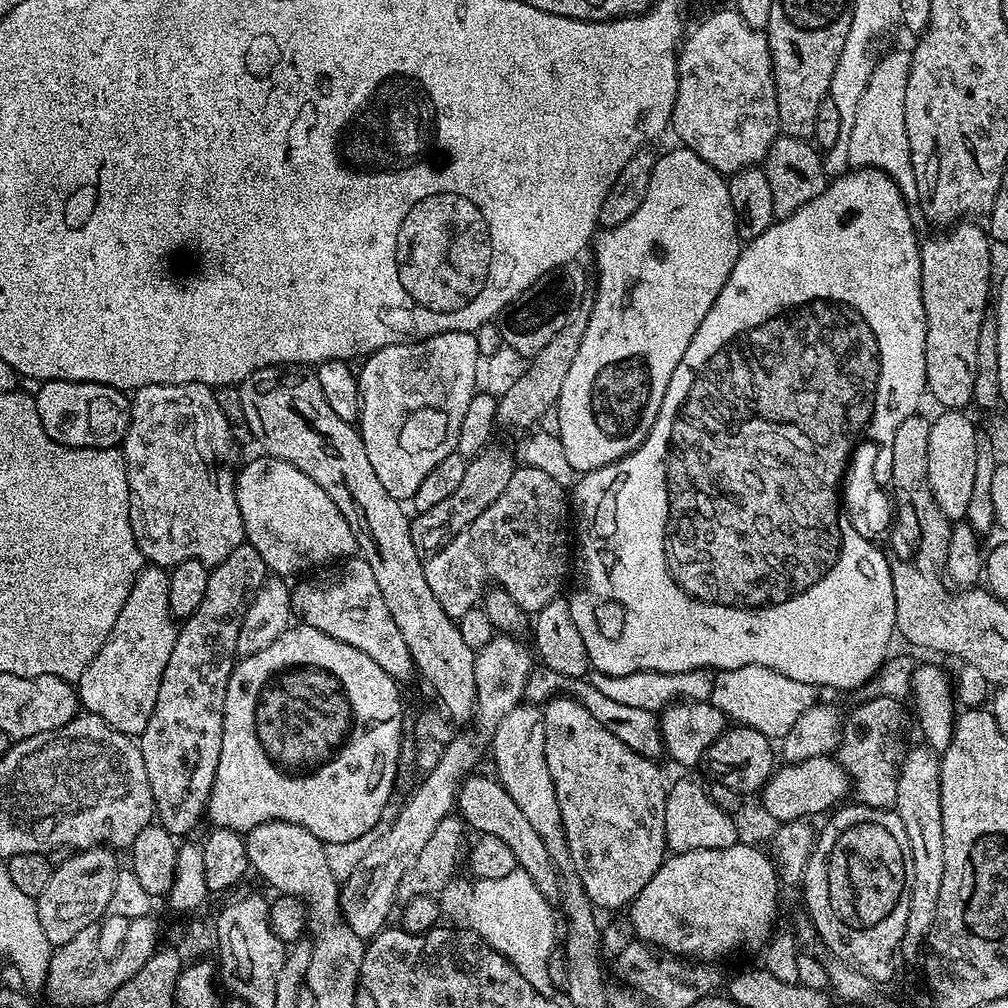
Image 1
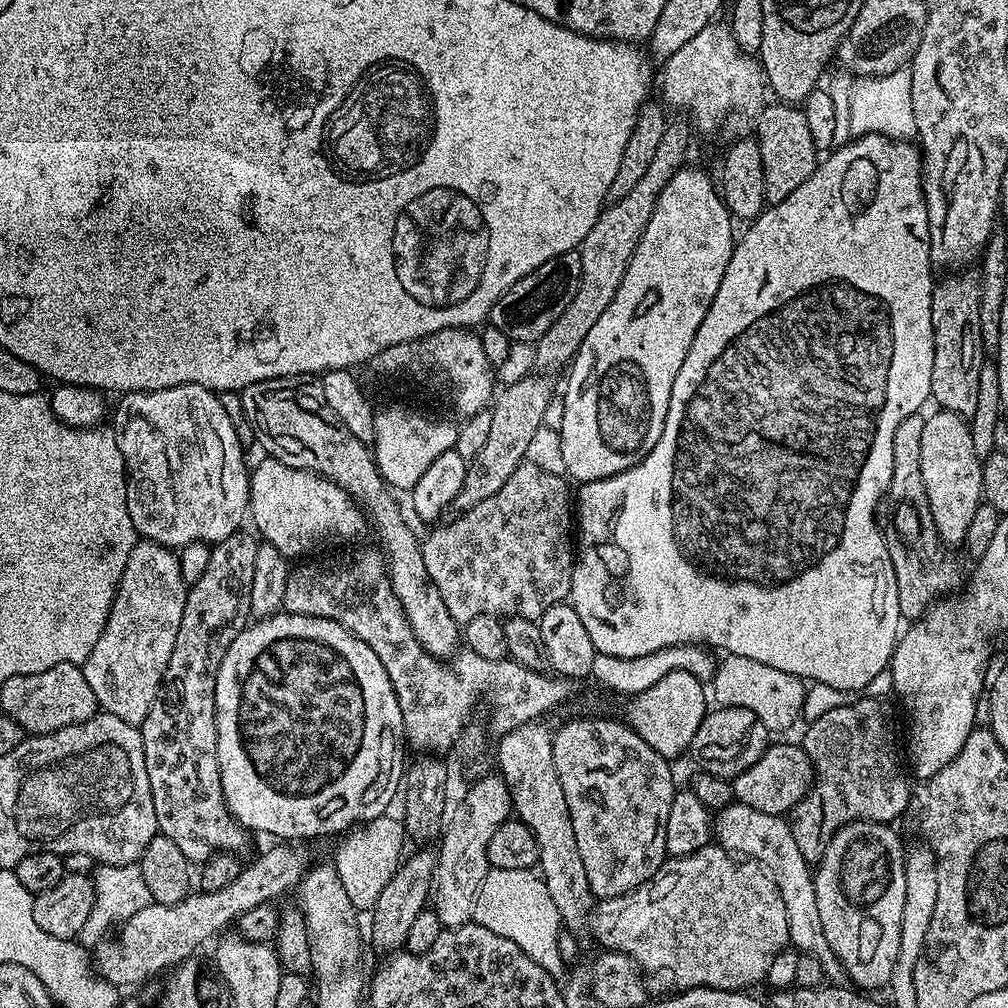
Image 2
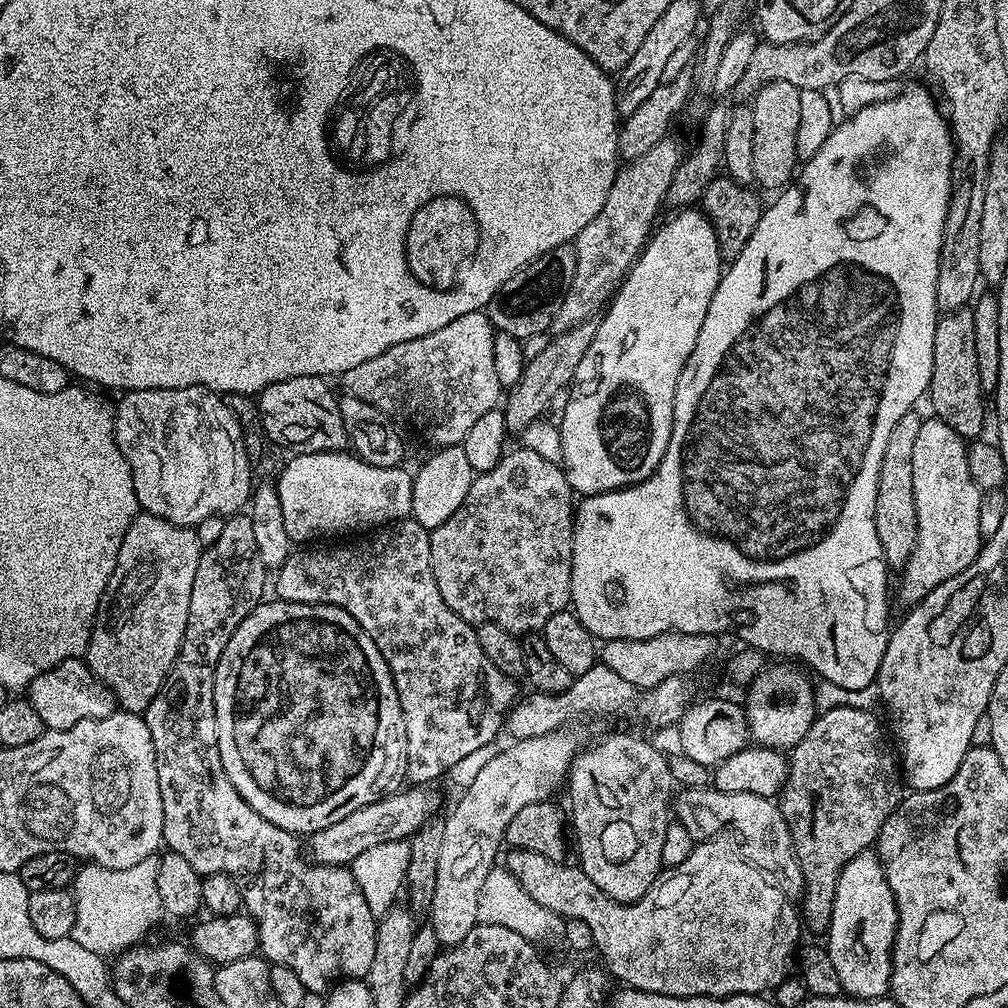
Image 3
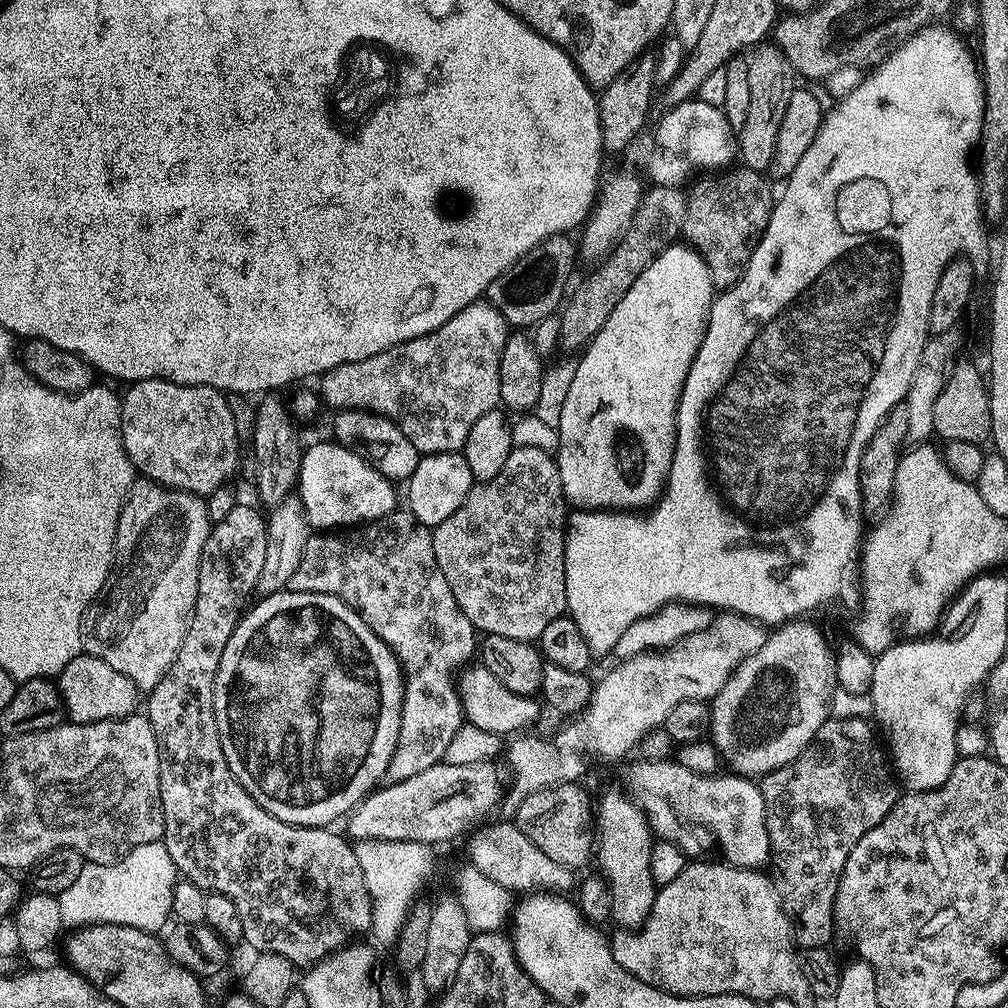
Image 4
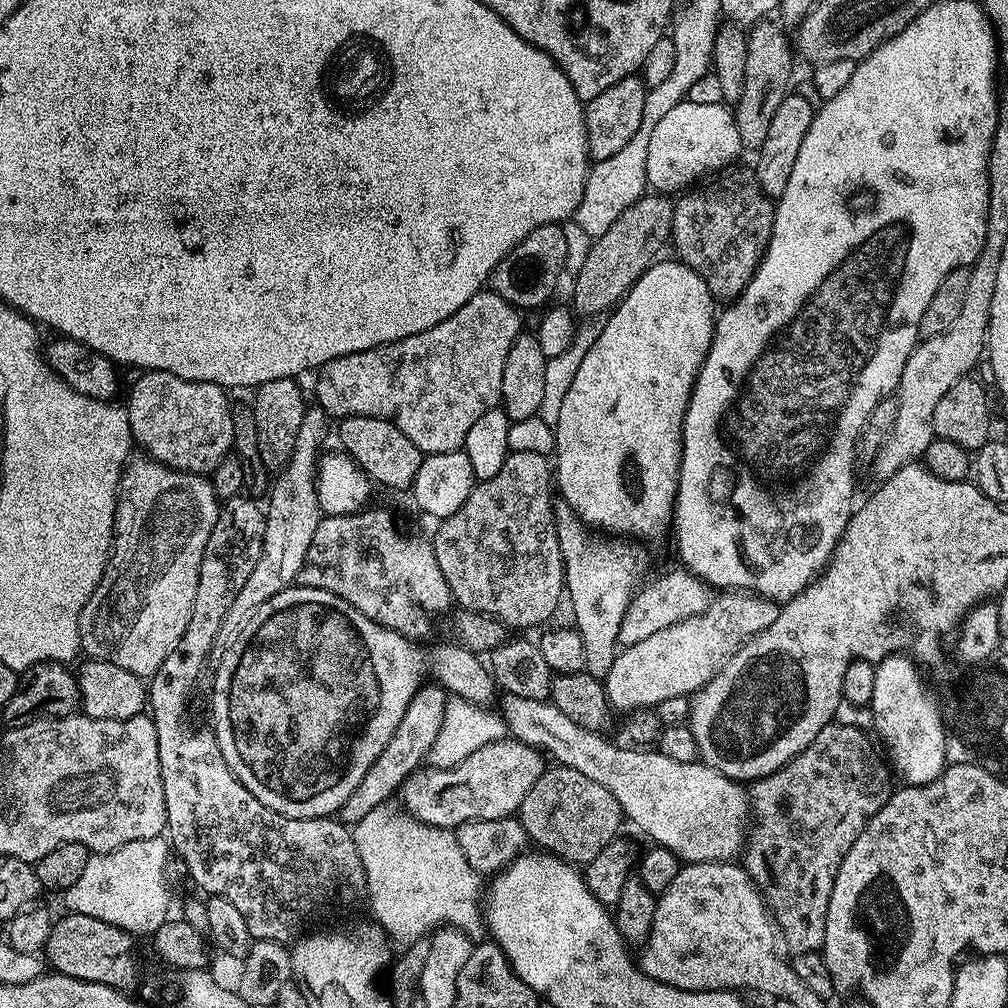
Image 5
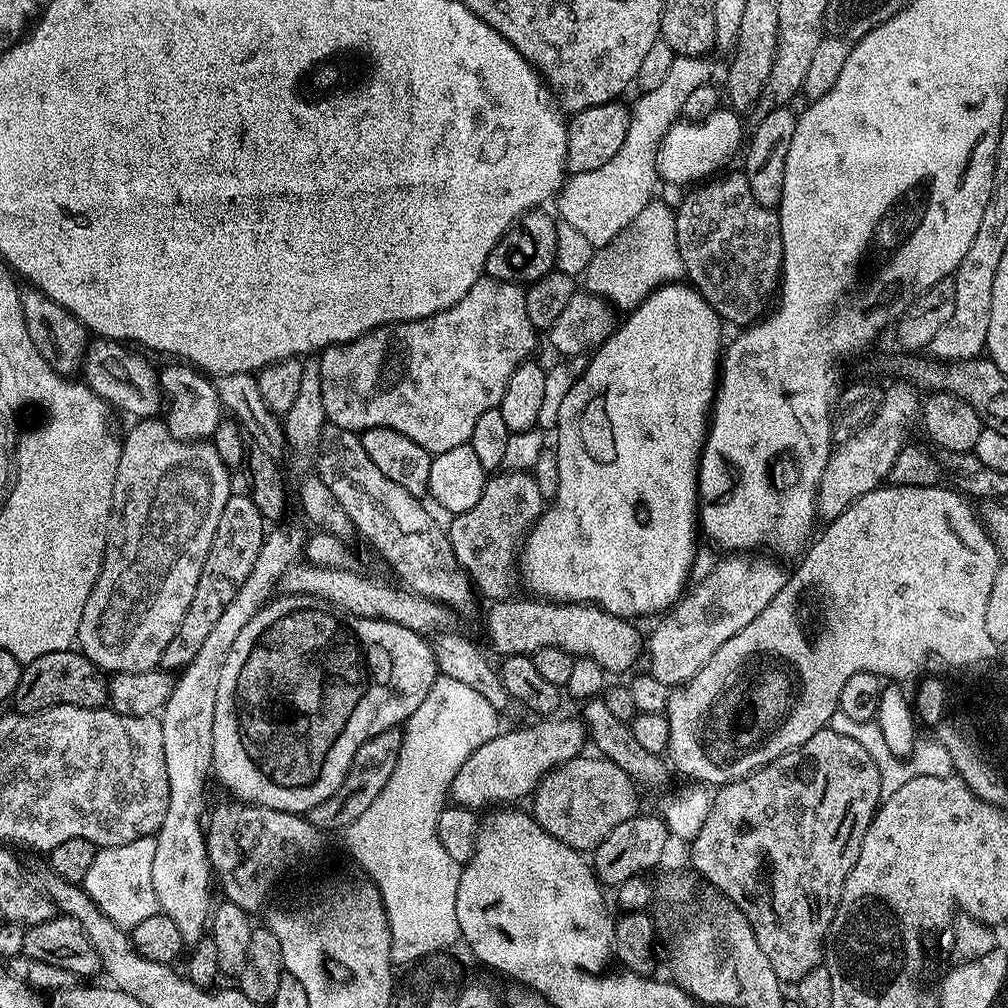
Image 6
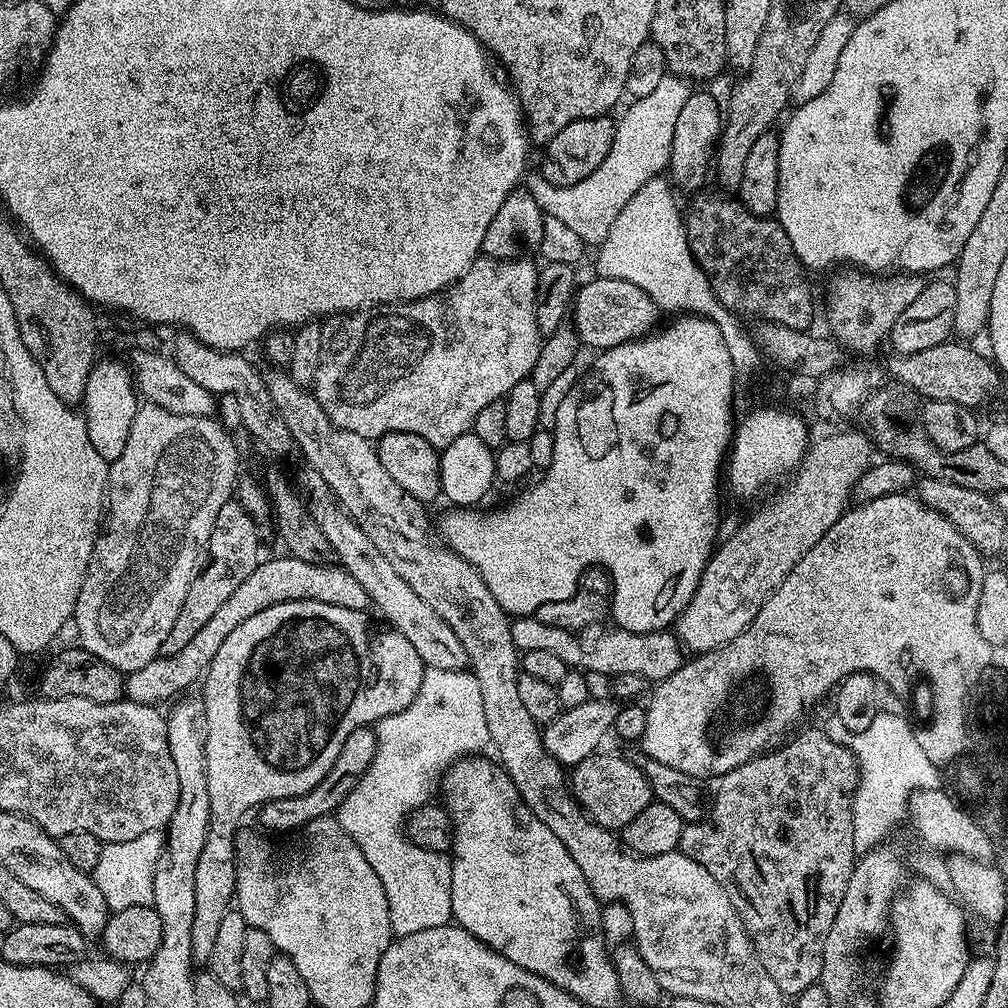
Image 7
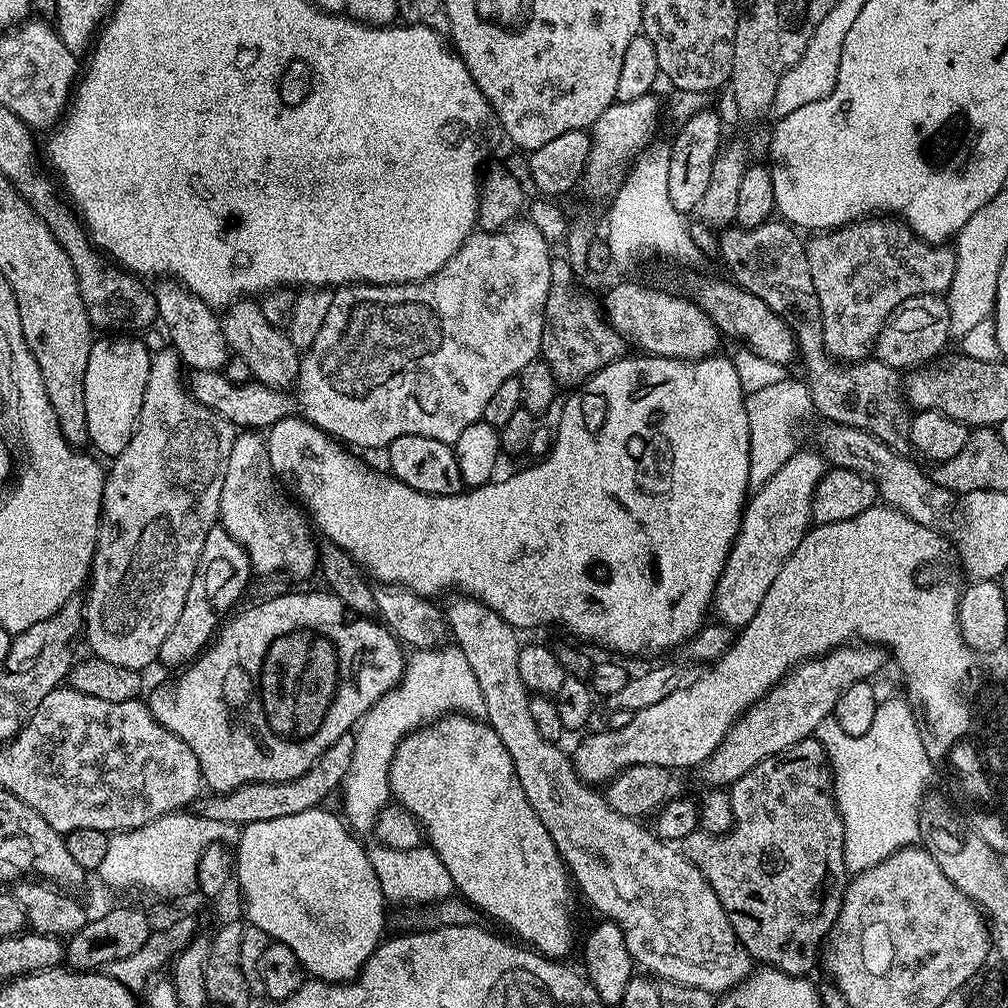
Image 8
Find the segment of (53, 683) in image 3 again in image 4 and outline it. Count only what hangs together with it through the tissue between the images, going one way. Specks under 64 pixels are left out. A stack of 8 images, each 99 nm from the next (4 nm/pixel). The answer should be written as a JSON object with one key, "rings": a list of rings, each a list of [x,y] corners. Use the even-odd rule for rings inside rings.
{"rings":[[[82,654],[74,658],[60,671],[58,693],[64,704],[67,719],[74,724],[89,724],[103,720],[120,720],[137,711],[138,689],[126,674],[118,674],[114,666],[102,662],[102,658]]]}

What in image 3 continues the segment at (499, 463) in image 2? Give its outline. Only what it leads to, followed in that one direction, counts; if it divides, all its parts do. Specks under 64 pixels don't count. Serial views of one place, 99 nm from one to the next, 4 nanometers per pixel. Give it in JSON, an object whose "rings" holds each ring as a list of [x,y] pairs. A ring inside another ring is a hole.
{"rings":[[[595,319],[582,322],[565,332],[559,332],[549,339],[546,350],[538,354],[538,358],[527,361],[524,373],[518,383],[507,393],[506,403],[502,411],[505,416],[505,426],[512,434],[520,434],[535,420],[541,419],[547,413],[554,394],[567,389],[572,383],[574,374],[578,370],[578,362],[590,350],[590,342],[594,342],[597,321]]]}

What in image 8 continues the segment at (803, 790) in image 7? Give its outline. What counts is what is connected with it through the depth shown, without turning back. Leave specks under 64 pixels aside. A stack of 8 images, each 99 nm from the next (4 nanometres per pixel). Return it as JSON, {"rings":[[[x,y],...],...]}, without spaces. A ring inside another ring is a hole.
{"rings":[[[809,738],[758,762],[742,778],[738,778],[730,786],[732,798],[732,828],[723,836],[711,836],[709,832],[697,830],[692,832],[684,840],[679,841],[678,847],[684,853],[684,857],[697,868],[710,882],[714,894],[722,902],[722,906],[728,915],[728,921],[742,946],[757,961],[763,962],[769,968],[779,968],[788,976],[807,977],[812,967],[817,967],[822,956],[822,945],[828,939],[828,933],[832,931],[834,922],[840,913],[840,907],[844,901],[844,890],[848,886],[850,873],[844,867],[844,827],[840,811],[836,805],[836,797],[832,795],[832,769],[828,766],[828,755],[819,740]]]}

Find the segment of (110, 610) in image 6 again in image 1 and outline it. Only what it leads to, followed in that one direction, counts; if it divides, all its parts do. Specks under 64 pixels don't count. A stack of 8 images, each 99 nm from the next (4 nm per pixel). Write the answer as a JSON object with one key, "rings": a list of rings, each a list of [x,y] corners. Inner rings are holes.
{"rings":[[[155,566],[141,568],[130,590],[130,598],[126,598],[126,606],[122,606],[122,614],[118,614],[114,630],[110,630],[110,638],[106,638],[102,650],[94,654],[90,666],[86,666],[78,681],[78,695],[83,711],[102,718],[114,730],[133,738],[140,737],[146,730],[146,722],[150,722],[150,714],[154,714],[158,686],[162,682],[166,662],[170,662],[170,650],[174,650],[178,624],[170,610],[169,594],[168,572],[165,569]]]}

